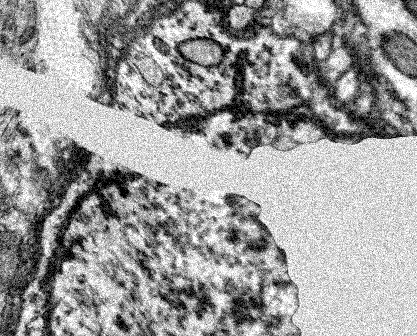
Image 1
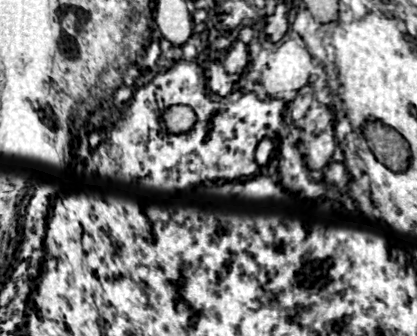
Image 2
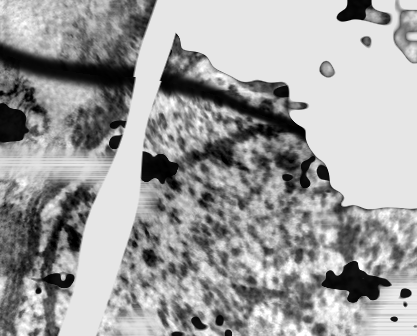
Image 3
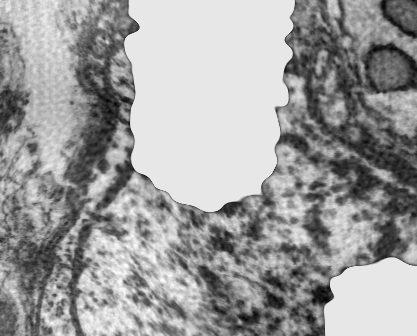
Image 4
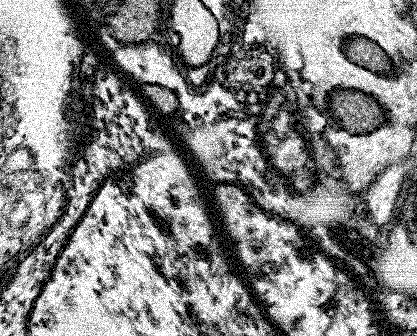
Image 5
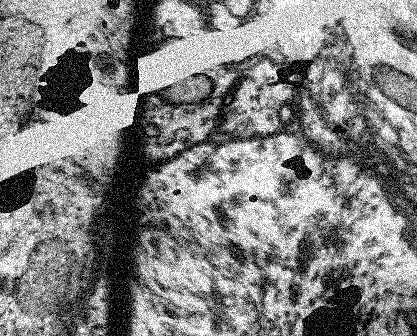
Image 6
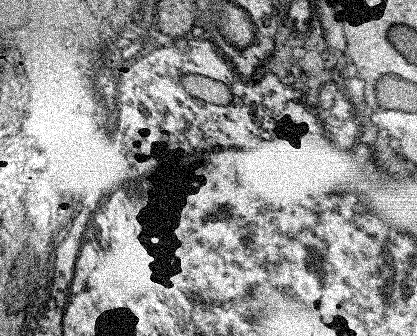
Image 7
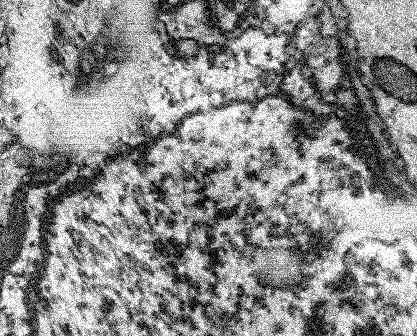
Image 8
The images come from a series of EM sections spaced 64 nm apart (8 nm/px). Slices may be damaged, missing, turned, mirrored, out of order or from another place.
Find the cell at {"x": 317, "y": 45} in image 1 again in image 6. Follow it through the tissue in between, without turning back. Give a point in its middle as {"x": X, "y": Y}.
{"x": 315, "y": 73}

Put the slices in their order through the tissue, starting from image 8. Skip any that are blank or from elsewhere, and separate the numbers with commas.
8, 2, 6, 1, 3, 7, 4, 5

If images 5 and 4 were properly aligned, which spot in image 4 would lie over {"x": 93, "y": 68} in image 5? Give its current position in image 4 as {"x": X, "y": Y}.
{"x": 91, "y": 67}

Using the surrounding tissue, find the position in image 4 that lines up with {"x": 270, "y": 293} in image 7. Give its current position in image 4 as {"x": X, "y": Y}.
{"x": 287, "y": 276}

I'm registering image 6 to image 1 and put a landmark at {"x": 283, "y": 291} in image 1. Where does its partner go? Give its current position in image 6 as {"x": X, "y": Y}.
{"x": 294, "y": 304}

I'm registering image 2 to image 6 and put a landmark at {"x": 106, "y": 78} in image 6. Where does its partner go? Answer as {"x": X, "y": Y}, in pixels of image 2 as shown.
{"x": 48, "y": 132}

